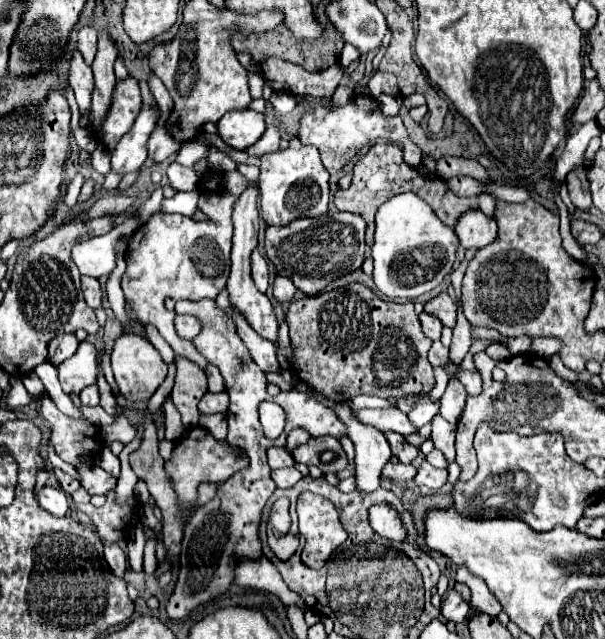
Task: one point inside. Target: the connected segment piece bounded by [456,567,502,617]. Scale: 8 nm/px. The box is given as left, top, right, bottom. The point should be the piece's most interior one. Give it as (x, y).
(482, 599)

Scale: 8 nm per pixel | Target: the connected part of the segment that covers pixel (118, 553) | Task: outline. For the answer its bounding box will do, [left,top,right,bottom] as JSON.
[104,545,126,579]

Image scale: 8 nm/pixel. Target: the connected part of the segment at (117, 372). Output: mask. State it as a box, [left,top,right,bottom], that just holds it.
[112,333,168,399]

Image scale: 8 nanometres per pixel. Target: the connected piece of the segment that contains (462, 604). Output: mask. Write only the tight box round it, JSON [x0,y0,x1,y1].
[440,591,468,623]

